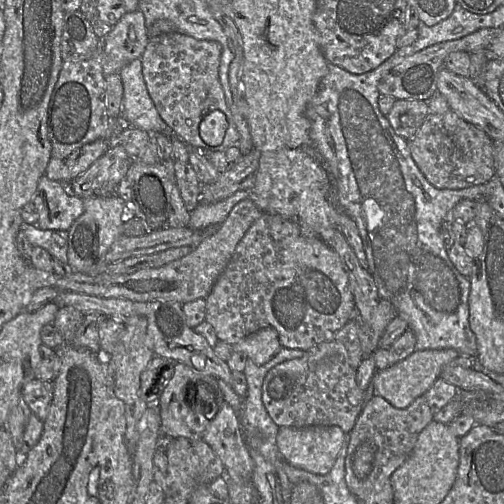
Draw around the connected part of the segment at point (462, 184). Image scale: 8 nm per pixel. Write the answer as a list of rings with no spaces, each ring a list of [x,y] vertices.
[[[452,110],[444,115],[429,113],[408,147],[421,173],[437,189],[469,188],[496,176],[492,139]]]

